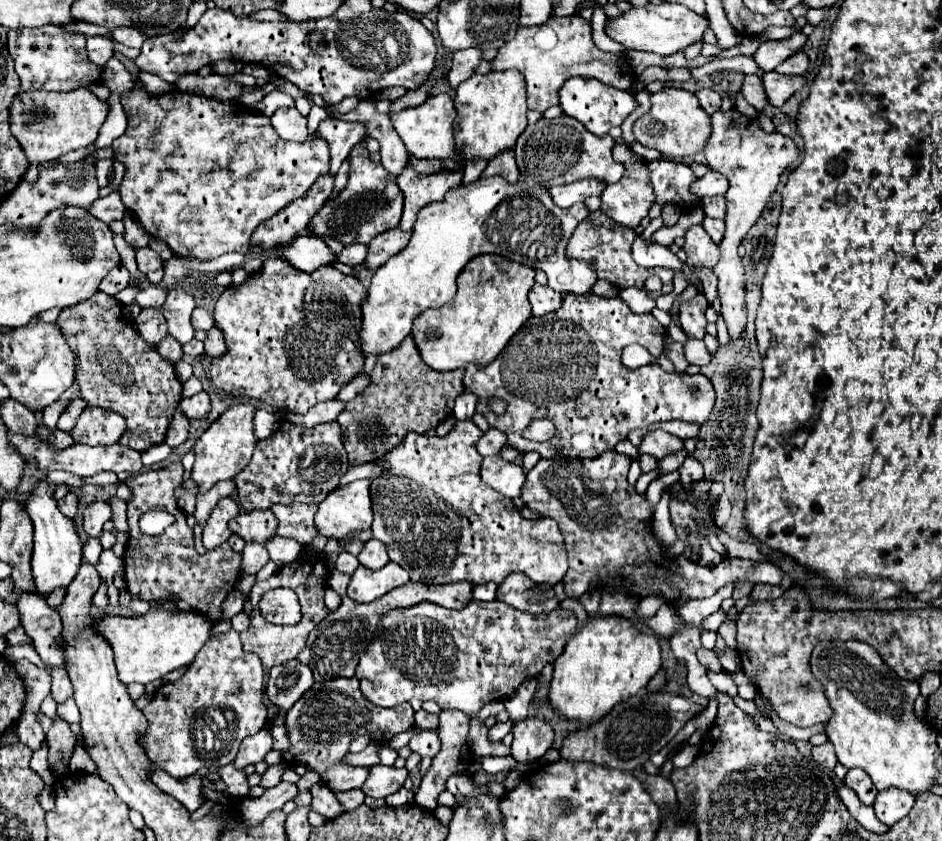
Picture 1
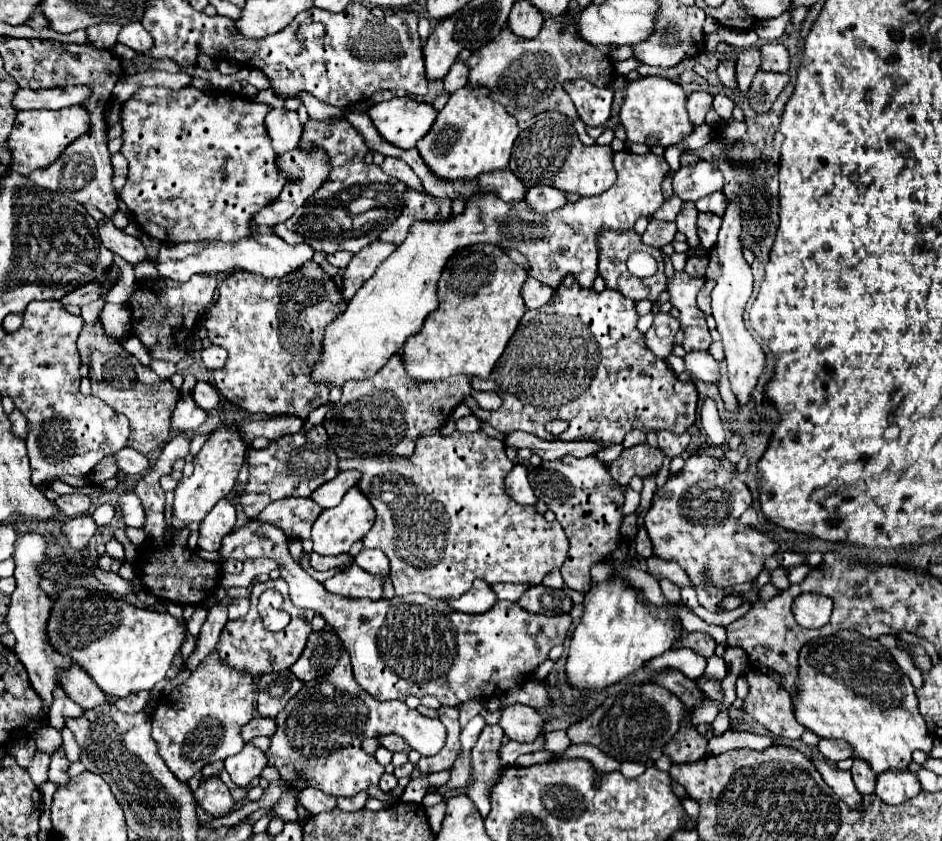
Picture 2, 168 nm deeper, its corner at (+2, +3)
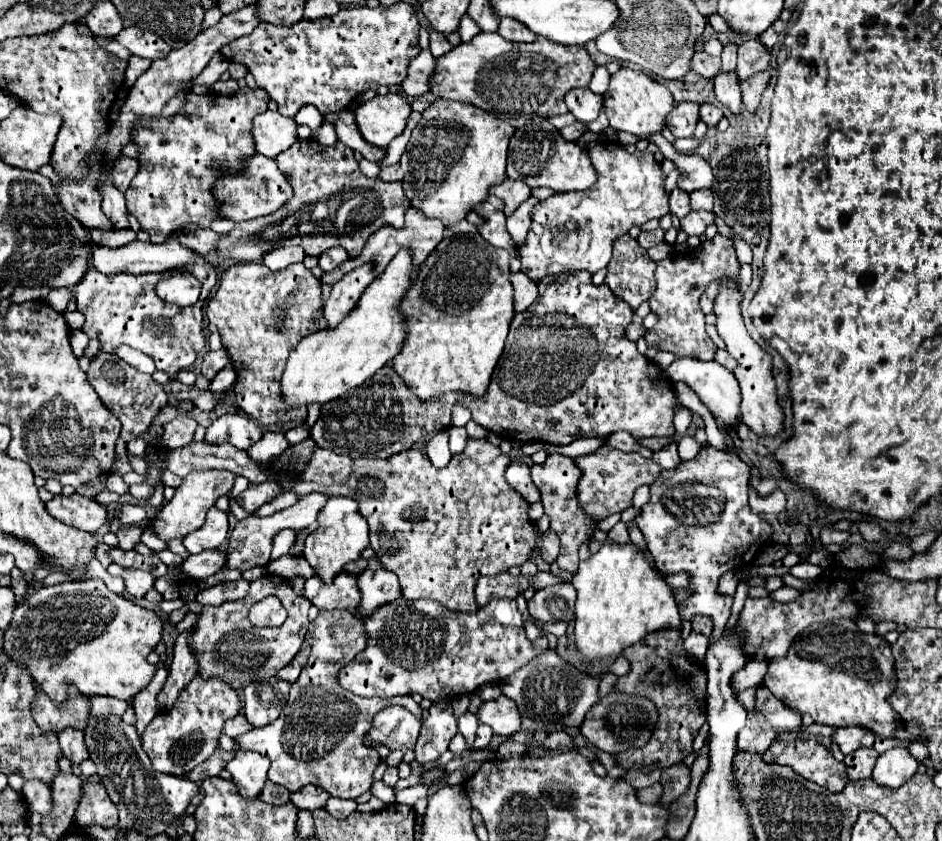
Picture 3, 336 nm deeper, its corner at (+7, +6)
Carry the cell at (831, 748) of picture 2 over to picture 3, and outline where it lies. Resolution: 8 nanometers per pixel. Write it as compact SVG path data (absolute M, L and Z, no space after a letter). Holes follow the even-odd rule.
M846 727L846 729L836 729L836 733L832 735L832 741L838 743L838 747L842 749L844 755L852 753L854 749L860 747L872 747L874 745L876 735L870 729L864 727Z

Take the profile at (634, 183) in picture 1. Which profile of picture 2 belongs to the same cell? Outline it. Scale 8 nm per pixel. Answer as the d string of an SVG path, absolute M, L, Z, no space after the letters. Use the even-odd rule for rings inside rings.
M627 150L615 152L613 162L617 168L617 182L599 196L581 198L575 204L565 204L549 214L537 214L529 208L525 200L517 204L507 204L495 192L491 194L473 194L465 200L465 210L461 214L451 214L445 220L415 220L409 228L409 234L401 246L375 270L375 274L359 288L357 296L351 298L347 310L329 324L323 340L323 360L315 364L311 376L315 382L327 382L331 386L343 386L349 380L363 380L379 372L387 360L401 350L405 340L419 332L427 314L431 314L439 306L437 298L437 282L447 266L447 260L461 248L473 244L495 244L505 250L519 250L531 264L529 276L537 278L539 282L557 288L567 274L575 278L575 282L583 288L591 288L593 280L597 278L597 244L595 236L599 230L629 230L641 216L653 214L665 200L661 194L663 176L669 172L669 164L663 156L655 154L633 154Z

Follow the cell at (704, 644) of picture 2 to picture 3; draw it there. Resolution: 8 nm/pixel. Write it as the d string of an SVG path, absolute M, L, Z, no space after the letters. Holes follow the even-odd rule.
M698 615L698 617L694 617L694 621L692 621L692 629L698 631L698 633L702 633L702 635L706 635L706 637L710 637L714 625L712 625L712 619L710 619L710 617Z

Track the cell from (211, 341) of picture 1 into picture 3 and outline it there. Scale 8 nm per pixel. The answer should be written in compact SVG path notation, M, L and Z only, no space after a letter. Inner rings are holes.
M220 349L220 351L208 351L208 353L204 355L202 375L204 375L208 381L212 381L212 379L216 377L216 373L218 373L222 367L226 367L228 363L230 363L230 357L228 357L228 353L226 353L224 349Z

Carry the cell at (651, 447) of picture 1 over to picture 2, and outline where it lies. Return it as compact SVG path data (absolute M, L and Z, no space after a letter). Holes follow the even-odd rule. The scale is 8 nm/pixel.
M637 444L631 448L625 448L621 456L609 464L611 476L615 476L615 482L625 488L633 476L647 476L651 472L657 472L663 464L663 452L657 446Z

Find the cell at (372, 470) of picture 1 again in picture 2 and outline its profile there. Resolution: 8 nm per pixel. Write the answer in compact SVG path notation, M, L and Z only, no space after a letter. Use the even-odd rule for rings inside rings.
M345 470L339 476L335 476L335 480L323 484L323 488L315 490L313 500L321 506L321 508L331 508L335 504L339 504L339 500L343 498L343 494L355 486L361 480L361 472L359 470Z

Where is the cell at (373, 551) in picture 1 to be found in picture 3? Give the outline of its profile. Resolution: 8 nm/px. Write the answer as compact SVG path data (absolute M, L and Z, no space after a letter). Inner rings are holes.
M376 557L368 561L368 569L358 577L358 589L362 593L362 599L356 611L362 617L370 617L378 607L388 605L402 597L398 579L388 569L382 569Z

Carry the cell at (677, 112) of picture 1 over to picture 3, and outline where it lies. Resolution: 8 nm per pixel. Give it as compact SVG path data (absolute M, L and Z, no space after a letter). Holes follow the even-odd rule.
M622 67L614 75L610 75L610 85L604 93L604 113L610 121L610 127L614 127L616 131L626 131L634 135L658 133L666 127L666 115L672 109L674 99L670 97L670 91L664 85L656 83L650 75L628 67Z

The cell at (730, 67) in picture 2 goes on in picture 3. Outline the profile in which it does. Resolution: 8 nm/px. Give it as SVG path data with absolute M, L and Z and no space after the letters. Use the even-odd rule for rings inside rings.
M696 51L694 57L692 57L690 67L692 67L692 71L696 71L698 75L710 79L710 77L718 75L718 71L720 71L720 57L712 57L712 55L704 53L704 51Z

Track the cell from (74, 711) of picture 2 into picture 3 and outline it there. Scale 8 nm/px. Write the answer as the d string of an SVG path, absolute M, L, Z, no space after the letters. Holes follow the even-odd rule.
M66 729L66 733L58 733L62 753L76 765L80 765L84 759L88 759L88 749L84 745L84 733L78 733L78 729Z

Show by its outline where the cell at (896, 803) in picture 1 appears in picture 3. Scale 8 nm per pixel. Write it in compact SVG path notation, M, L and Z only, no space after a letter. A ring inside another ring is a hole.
M894 747L878 757L872 777L880 785L896 789L898 785L904 785L904 781L908 781L916 771L918 761L910 755L910 751L906 747Z

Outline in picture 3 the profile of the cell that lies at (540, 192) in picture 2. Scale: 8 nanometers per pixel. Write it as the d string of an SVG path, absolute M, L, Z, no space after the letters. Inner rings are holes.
M530 197L528 201L522 203L522 207L516 209L516 213L508 219L508 233L512 237L512 241L516 243L516 247L520 249L526 243L526 231L530 227L530 213L534 209L534 205L538 203L538 199Z

